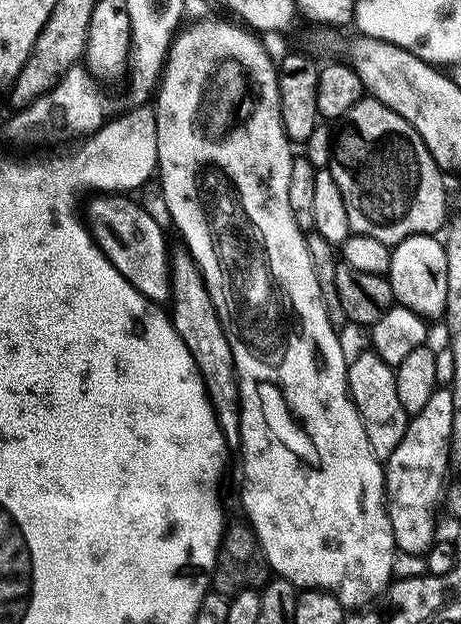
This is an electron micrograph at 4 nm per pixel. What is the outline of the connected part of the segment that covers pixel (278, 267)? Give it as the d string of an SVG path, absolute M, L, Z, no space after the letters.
M203 18L200 22L193 23L188 30L185 30L185 28L180 29L171 41L171 46L168 48L167 52L166 62L163 66L163 72L158 83L157 93L153 98L153 124L157 128L157 160L159 161L157 167L157 182L159 178L159 186L163 189L164 196L167 197L167 214L171 217L172 224L175 225L177 229L183 230L184 244L191 246L187 247L189 248L191 261L196 262L200 272L203 273L203 279L207 285L211 303L213 304L213 308L217 308L217 316L221 320L223 331L229 340L229 348L233 348L235 370L239 374L241 428L239 429L238 449L240 451L243 450L243 506L247 509L247 515L245 515L246 521L249 523L251 529L254 530L255 535L259 537L259 543L265 552L267 562L278 577L293 582L297 588L327 590L330 594L335 596L335 599L339 601L344 608L367 608L372 605L370 602L373 601L378 594L380 597L380 595L386 591L387 587L391 585L393 581L393 560L397 553L393 528L391 527L391 517L387 515L387 506L385 505L385 470L380 462L373 456L373 448L369 448L369 436L365 436L363 421L357 412L355 401L352 400L351 393L347 387L347 364L349 358L348 355L343 355L343 346L339 343L338 336L335 335L338 334L336 327L329 324L329 316L325 312L325 304L321 300L321 288L317 284L317 272L313 268L313 260L309 256L307 239L304 231L299 229L297 220L293 216L293 208L289 208L289 168L291 167L291 159L293 157L293 151L291 151L291 149L293 149L293 143L285 132L283 121L281 120L281 112L279 111L279 71L273 58L271 62L270 56L267 55L266 48L255 39L258 37L256 37L250 29L244 28L234 21L231 22L222 22L219 18Z

